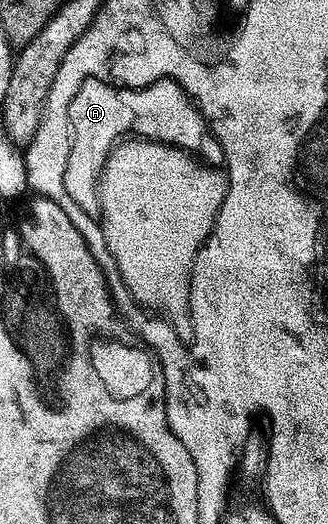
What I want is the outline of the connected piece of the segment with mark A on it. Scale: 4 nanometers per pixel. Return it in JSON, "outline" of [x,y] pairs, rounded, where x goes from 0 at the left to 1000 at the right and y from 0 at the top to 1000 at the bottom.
{"outline":[[[262,153],[210,202],[216,284],[210,309],[198,317],[198,363],[210,368],[210,378],[223,378],[229,395],[244,397],[268,416],[305,410],[302,342],[326,315],[326,303],[366,269],[402,250],[402,212],[378,204],[360,176],[363,170],[348,160],[323,160],[314,153]]]}

